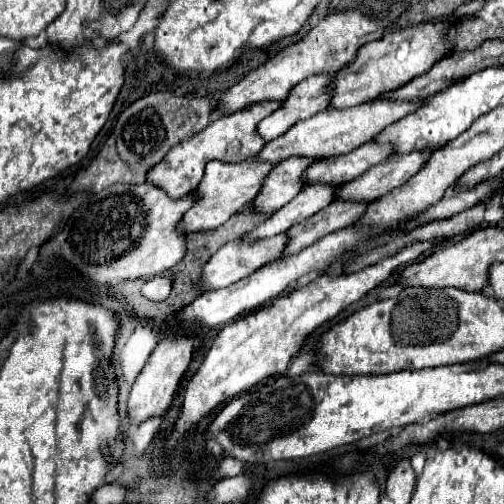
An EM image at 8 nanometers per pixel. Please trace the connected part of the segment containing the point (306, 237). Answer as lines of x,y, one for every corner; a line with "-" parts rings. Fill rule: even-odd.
333,201
325,209
317,211
313,217
293,225
285,235
289,237
285,245
285,253
281,257
273,259
273,263
283,261
285,257
293,257
293,253
299,253
305,249
305,245
313,245
313,241
319,241
321,237
343,229
351,225
357,217
363,215
367,203
349,203
349,201

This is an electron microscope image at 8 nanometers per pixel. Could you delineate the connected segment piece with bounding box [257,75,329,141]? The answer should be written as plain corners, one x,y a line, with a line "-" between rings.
309,77
295,85
287,99
281,103
281,107
265,117
257,125
257,133
263,137
263,141
271,141
279,135
283,135
287,129
291,129
297,121
309,119
315,113
327,109
329,105
329,93
327,93
329,77

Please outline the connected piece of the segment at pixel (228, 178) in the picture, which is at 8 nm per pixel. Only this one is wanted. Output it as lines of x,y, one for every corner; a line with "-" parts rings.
251,157
235,165
225,165
221,161
207,163
201,185
195,191
191,191
195,205
191,205
191,209
185,211
185,217
181,217
181,225
177,225
177,233
209,231
215,229
217,225
223,225
233,213
237,213
239,209
243,209
247,203
253,201
271,167
273,167
271,163
259,163
257,157

